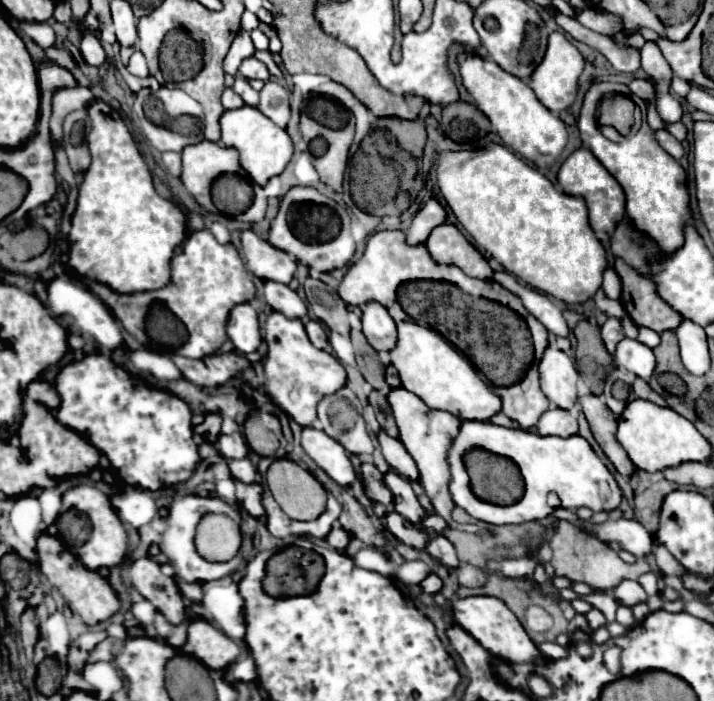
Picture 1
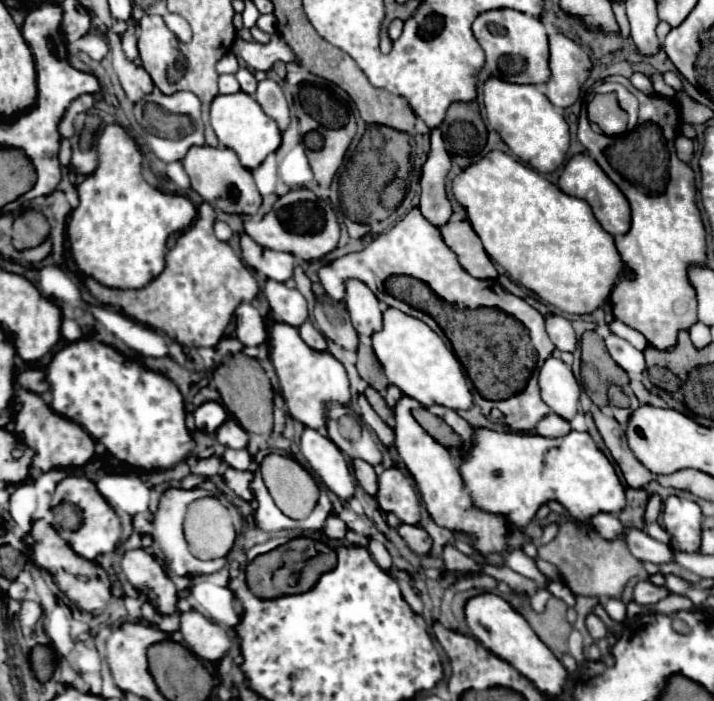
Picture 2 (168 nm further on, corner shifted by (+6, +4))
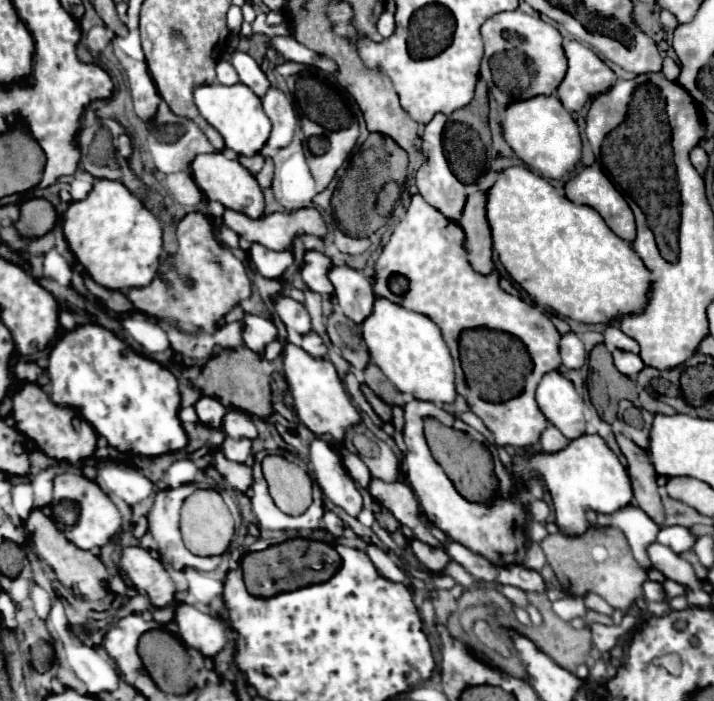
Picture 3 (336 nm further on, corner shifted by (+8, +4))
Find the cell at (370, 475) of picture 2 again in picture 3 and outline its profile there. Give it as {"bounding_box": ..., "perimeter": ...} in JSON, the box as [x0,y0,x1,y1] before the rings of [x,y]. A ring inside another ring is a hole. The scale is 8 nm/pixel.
{"bounding_box":[342,451,370,487],"perimeter":[[[342,451],[342,461],[344,461],[344,467],[348,469],[350,477],[360,483],[360,487],[368,487],[370,485],[370,473],[368,473],[368,467],[360,461],[360,457],[356,457],[354,453],[348,453],[348,451]]]}

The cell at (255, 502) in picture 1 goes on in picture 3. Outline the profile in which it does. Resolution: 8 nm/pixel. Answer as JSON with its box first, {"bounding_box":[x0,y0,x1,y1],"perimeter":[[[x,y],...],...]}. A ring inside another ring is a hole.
{"bounding_box":[214,451,252,493],"perimeter":[[[216,451],[214,461],[216,461],[214,465],[216,465],[218,473],[230,483],[232,489],[236,489],[240,493],[246,493],[250,489],[250,485],[252,485],[252,469],[248,465],[228,461],[220,451]]]}

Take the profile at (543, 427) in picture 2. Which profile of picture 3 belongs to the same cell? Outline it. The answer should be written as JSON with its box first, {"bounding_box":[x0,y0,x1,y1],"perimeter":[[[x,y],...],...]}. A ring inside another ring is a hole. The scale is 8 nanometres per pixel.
{"bounding_box":[540,425,568,453],"perimeter":[[[548,425],[540,435],[540,445],[546,453],[556,453],[568,445],[568,439],[554,425]]]}

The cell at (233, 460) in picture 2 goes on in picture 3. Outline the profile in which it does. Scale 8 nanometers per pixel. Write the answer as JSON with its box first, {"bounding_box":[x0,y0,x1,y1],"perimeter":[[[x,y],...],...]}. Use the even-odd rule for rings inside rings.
{"bounding_box":[220,437,252,463],"perimeter":[[[226,437],[226,441],[222,443],[220,451],[230,459],[230,461],[236,461],[236,463],[246,463],[246,459],[250,457],[250,447],[252,447],[252,441],[250,439],[230,439]]]}

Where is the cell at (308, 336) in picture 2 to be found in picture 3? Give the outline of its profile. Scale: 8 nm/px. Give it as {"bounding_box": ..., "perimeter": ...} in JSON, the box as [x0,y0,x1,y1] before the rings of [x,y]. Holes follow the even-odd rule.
{"bounding_box":[302,331,326,357],"perimeter":[[[316,331],[302,335],[302,349],[308,351],[310,355],[314,355],[314,357],[326,357],[326,345]]]}

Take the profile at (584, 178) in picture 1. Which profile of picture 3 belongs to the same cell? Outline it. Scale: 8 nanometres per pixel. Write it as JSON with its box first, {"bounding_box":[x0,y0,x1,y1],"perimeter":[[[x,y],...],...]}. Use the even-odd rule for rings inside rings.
{"bounding_box":[564,165,636,241],"perimeter":[[[590,165],[590,167],[584,167],[580,173],[576,173],[564,187],[566,191],[566,197],[572,201],[572,203],[578,203],[578,205],[588,205],[592,209],[596,209],[602,219],[606,221],[606,225],[624,241],[634,241],[636,237],[636,225],[634,225],[634,215],[632,215],[632,209],[628,207],[628,203],[624,201],[624,197],[616,191],[616,187],[612,185],[612,181],[604,175],[604,171],[598,167],[598,165]]]}

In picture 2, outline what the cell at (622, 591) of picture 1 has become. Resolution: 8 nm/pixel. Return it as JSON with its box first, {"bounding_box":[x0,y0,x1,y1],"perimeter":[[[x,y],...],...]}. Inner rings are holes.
{"bounding_box":[634,581,668,605],"perimeter":[[[638,581],[634,587],[634,601],[640,605],[654,605],[668,595],[666,587],[656,587],[650,581]]]}

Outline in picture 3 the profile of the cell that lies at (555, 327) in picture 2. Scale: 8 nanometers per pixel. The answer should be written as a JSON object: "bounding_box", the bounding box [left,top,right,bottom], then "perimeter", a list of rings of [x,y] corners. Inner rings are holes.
{"bounding_box":[560,331,586,369],"perimeter":[[[572,331],[562,335],[562,339],[560,339],[560,355],[562,355],[562,363],[568,369],[580,369],[586,363],[584,345],[578,339],[578,335],[572,333]]]}

